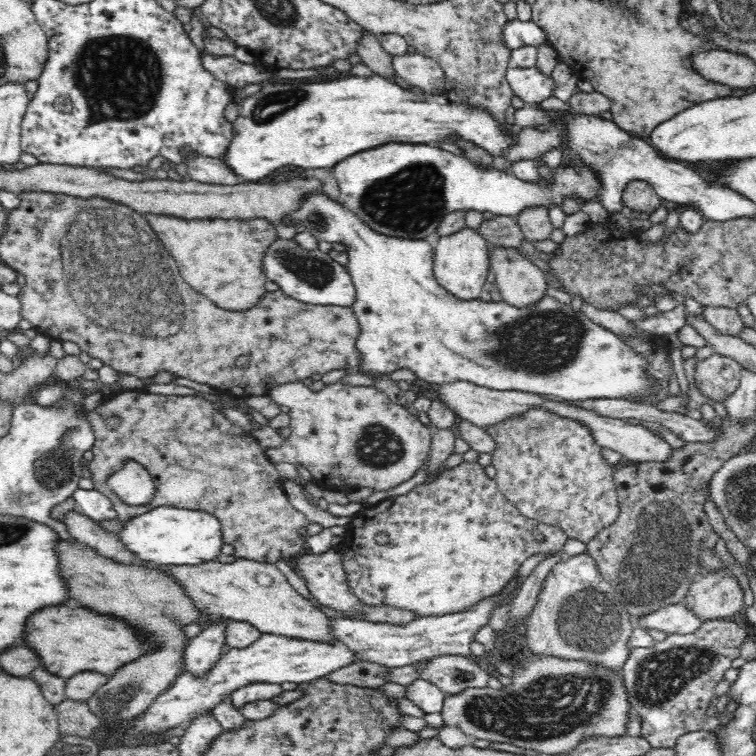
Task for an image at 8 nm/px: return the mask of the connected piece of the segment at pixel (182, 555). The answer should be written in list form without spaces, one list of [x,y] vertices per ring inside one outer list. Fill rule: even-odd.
[[[160,506],[125,522],[124,530],[119,536],[126,549],[137,554],[139,560],[145,560],[154,567],[200,566],[199,564],[218,560],[223,546],[226,545],[222,539],[222,523],[214,515],[170,506]]]

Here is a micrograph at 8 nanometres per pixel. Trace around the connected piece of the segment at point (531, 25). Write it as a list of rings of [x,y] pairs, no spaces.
[[[532,19],[508,21],[504,28],[504,37],[506,37],[504,41],[506,41],[508,49],[518,49],[527,45],[539,47],[549,43],[546,32],[542,31],[542,28],[538,27]]]

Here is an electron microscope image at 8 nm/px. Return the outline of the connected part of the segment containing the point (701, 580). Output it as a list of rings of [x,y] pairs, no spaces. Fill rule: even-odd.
[[[718,572],[698,577],[689,587],[683,602],[702,624],[732,618],[739,611],[743,596],[734,576]]]

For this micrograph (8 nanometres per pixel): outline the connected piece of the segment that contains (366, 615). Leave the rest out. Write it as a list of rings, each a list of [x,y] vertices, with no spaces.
[[[334,548],[328,552],[324,552],[324,554],[311,554],[305,551],[300,558],[291,562],[295,563],[295,561],[297,561],[298,571],[300,571],[302,579],[304,579],[306,585],[308,585],[312,596],[314,596],[320,604],[324,604],[324,606],[328,606],[328,608],[332,608],[332,610],[338,610],[344,617],[367,619],[370,622],[386,622],[390,624],[406,624],[418,617],[412,614],[412,611],[398,607],[390,607],[388,605],[382,605],[381,607],[364,605],[364,603],[349,590],[345,568],[342,567],[342,557],[339,556],[337,550]]]

